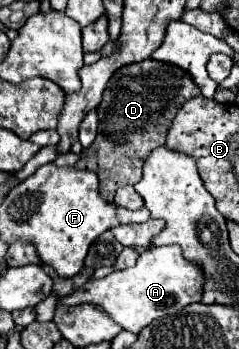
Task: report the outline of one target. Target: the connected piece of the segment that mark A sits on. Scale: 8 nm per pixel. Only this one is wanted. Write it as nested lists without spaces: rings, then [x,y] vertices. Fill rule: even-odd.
[[[179,245],[155,247],[147,249],[139,255],[137,263],[123,271],[113,271],[103,279],[89,279],[83,287],[59,299],[57,305],[61,307],[75,307],[75,305],[95,305],[105,315],[109,315],[117,325],[125,331],[139,333],[143,327],[151,325],[155,319],[179,313],[189,303],[201,301],[203,295],[203,273],[191,261],[181,255]]]

